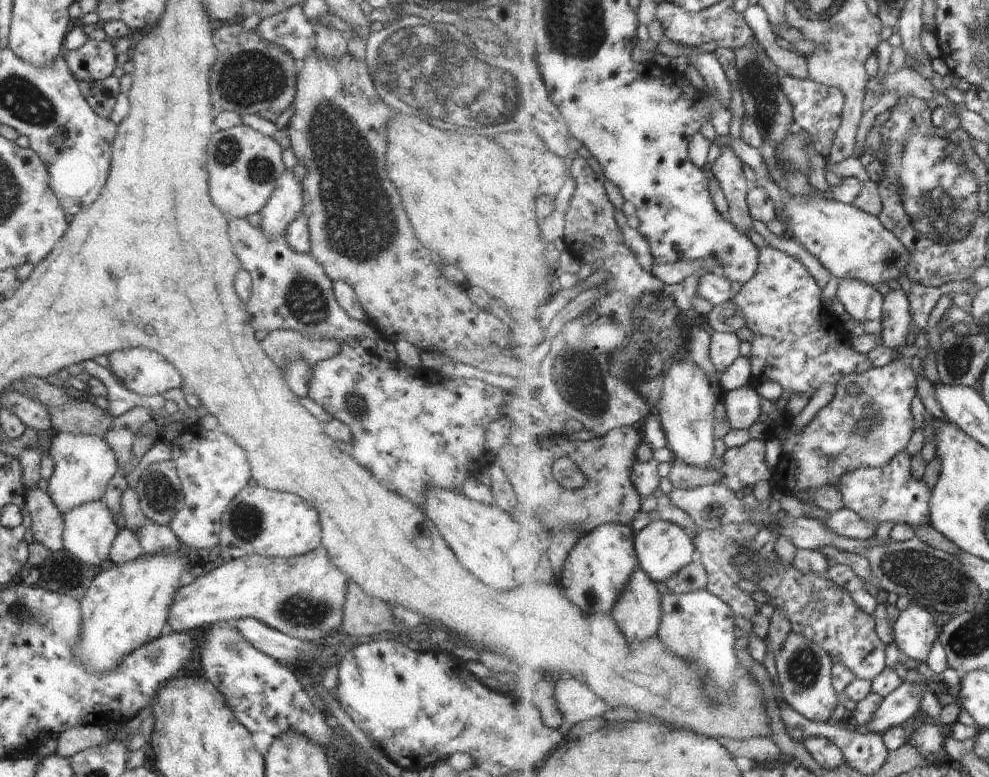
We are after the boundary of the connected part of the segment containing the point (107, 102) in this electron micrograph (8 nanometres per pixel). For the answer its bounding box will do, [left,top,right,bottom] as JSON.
[79,77,120,120]

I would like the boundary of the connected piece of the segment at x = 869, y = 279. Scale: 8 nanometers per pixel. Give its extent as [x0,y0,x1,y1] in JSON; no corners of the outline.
[784,196,912,288]

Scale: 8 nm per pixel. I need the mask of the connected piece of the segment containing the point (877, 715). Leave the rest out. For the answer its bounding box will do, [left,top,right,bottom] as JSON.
[866,677,939,734]

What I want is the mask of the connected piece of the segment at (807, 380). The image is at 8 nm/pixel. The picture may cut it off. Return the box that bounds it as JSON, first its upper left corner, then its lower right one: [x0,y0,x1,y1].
[734,246,872,396]

